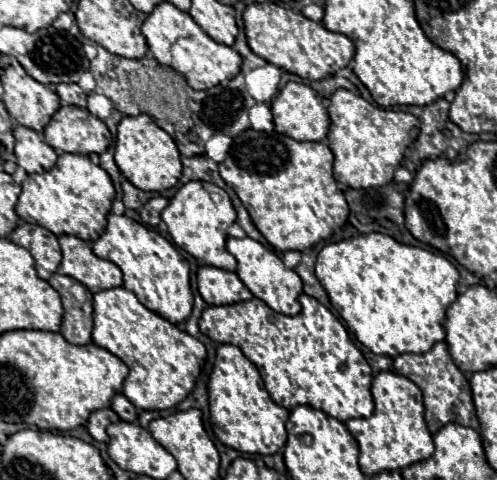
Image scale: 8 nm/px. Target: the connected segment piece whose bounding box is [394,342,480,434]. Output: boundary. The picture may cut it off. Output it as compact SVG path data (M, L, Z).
M436 342L426 354L400 354L394 358L394 372L400 376L406 376L412 380L424 396L424 420L430 430L430 434L436 434L440 426L446 426L448 422L456 422L462 426L470 426L474 430L480 428L472 392L468 384L468 376L458 370L458 366L452 362L448 354L448 346L444 342Z

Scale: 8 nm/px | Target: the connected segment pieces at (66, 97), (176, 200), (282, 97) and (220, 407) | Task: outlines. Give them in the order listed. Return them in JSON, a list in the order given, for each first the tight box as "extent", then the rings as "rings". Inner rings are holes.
[{"extent":[56,84,86,108],"rings":[[[58,84],[56,94],[58,94],[60,102],[74,104],[74,106],[80,106],[80,108],[86,106],[86,94],[82,92],[82,88],[78,84]]]},{"extent":[162,182,236,270],"rings":[[[210,182],[184,184],[168,202],[168,206],[162,210],[162,220],[168,226],[172,242],[178,248],[192,254],[198,262],[224,270],[236,270],[236,258],[226,250],[226,238],[228,238],[226,230],[236,220],[236,212],[232,208],[228,194],[222,188]]]},{"extent":[272,82,330,142],"rings":[[[288,82],[278,92],[278,96],[272,100],[272,116],[274,116],[276,132],[290,136],[294,140],[300,140],[300,142],[302,140],[312,140],[312,142],[324,140],[328,134],[328,126],[330,126],[330,118],[322,104],[322,98],[310,86],[300,84],[300,82]]]},{"extent":[208,346,288,454],"rings":[[[218,346],[216,362],[208,380],[208,402],[210,428],[224,446],[248,454],[276,454],[284,448],[288,410],[270,398],[258,368],[240,352],[238,346]]]}]

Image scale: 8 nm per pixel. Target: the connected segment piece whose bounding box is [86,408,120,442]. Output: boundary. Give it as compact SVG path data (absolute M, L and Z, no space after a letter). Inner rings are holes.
M102 408L102 410L96 410L92 412L92 416L88 418L88 432L94 440L98 442L108 442L108 434L106 434L106 426L112 424L112 422L118 422L118 414L112 410L112 408Z

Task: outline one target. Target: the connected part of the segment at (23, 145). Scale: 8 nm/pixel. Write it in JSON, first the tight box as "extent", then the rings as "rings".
{"extent":[14,124,58,174],"rings":[[[18,124],[14,128],[14,138],[16,138],[16,148],[14,148],[16,164],[22,166],[28,174],[46,172],[56,164],[58,154],[54,152],[52,146],[48,146],[40,138],[38,132]]]}

